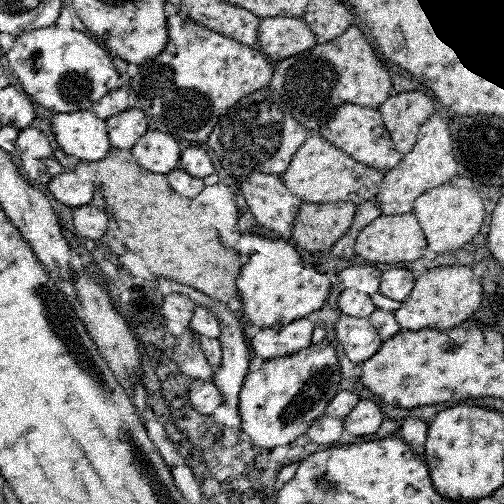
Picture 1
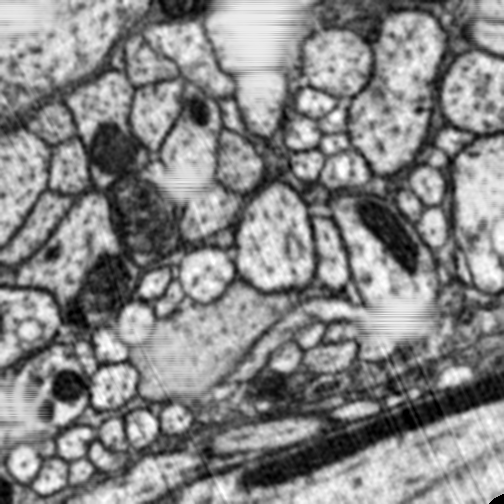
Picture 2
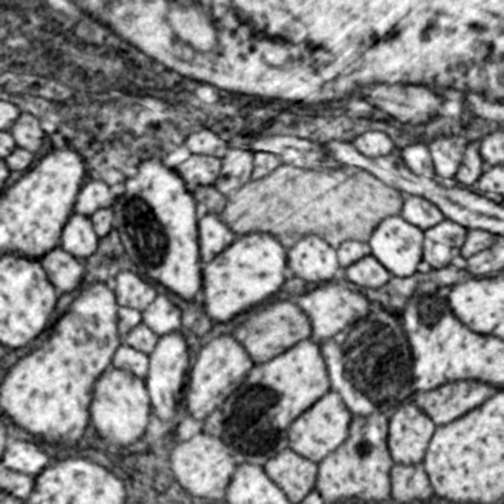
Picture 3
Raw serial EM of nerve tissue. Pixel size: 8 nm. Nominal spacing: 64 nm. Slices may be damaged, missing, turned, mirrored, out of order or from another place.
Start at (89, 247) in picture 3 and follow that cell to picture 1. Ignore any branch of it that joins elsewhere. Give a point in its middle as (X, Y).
(366, 418)

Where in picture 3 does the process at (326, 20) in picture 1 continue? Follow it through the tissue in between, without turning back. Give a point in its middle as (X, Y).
(407, 484)

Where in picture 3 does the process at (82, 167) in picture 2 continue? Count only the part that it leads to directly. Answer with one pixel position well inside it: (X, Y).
(408, 434)

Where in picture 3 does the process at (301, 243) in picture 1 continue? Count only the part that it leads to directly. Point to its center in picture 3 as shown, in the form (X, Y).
(275, 330)

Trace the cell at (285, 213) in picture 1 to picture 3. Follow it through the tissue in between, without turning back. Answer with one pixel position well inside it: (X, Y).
(329, 309)

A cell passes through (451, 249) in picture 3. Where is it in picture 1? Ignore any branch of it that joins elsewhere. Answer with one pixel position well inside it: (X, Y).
(125, 130)

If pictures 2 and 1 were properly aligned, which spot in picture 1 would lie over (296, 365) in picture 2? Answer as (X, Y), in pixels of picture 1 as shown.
(174, 320)

